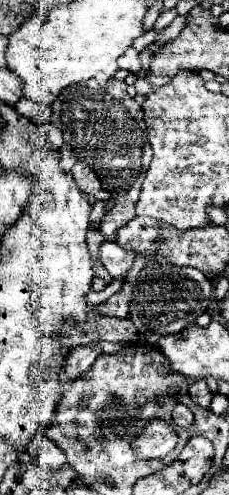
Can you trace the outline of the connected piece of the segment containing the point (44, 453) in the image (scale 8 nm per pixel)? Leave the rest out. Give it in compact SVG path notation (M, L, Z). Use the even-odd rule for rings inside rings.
M37 435L33 437L29 443L27 443L27 449L25 449L33 459L37 459L41 465L47 465L47 467L61 467L67 459L65 459L65 453L47 437L47 435Z

